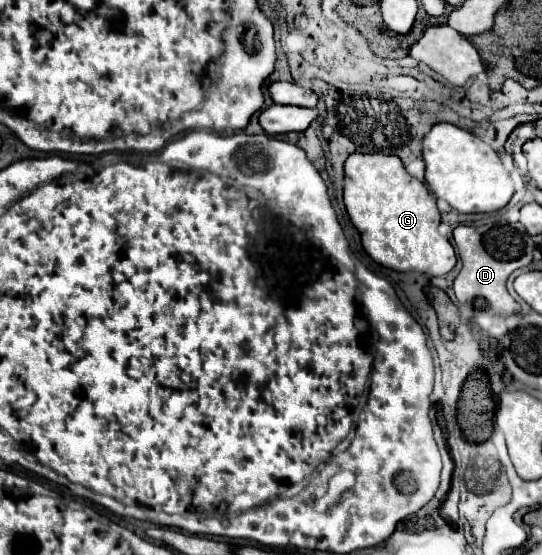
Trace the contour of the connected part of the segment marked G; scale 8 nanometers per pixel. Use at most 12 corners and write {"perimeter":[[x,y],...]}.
{"perimeter":[[350,154],[344,204],[396,272],[456,266],[436,200],[398,156]]}

